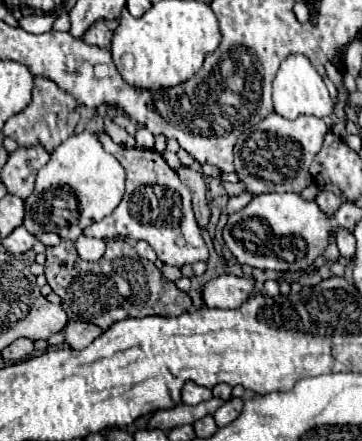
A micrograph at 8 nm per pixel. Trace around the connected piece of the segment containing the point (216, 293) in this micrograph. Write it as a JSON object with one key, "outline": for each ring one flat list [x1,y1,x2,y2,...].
{"outline":[[221,275,211,279,203,287,203,301,207,307,219,309,237,309,255,289,253,279,237,277,237,275]]}

